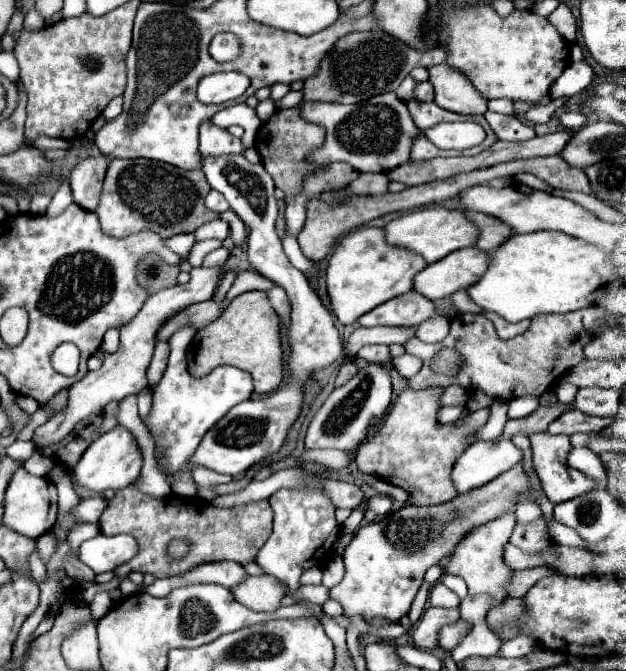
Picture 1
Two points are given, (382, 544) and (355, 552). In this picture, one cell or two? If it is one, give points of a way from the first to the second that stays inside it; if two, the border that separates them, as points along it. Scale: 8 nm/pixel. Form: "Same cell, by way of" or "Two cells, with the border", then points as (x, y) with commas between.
Same cell, by way of (368, 547)

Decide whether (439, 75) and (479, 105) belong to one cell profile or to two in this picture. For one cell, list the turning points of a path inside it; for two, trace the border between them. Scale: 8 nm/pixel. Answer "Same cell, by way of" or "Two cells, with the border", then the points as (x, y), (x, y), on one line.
Same cell, by way of (458, 92)

